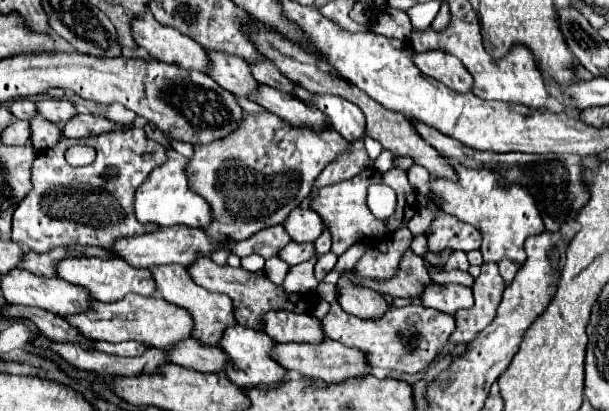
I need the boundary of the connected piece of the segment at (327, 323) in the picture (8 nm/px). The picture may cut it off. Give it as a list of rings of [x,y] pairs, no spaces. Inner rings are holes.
[[[320,282],[317,294],[331,306],[329,314],[321,320],[325,336],[345,346],[363,350],[371,366],[379,366],[385,370],[399,370],[409,374],[425,370],[435,360],[439,350],[449,342],[449,336],[455,328],[455,316],[425,308],[421,304],[409,304],[405,308],[397,308],[391,304],[391,310],[385,316],[377,320],[363,320],[347,314],[337,304],[336,285]]]

